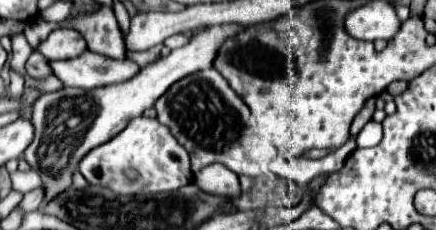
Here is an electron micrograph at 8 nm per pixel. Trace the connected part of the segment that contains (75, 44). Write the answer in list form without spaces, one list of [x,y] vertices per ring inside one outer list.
[[[54,29],[46,41],[40,43],[38,51],[50,59],[74,59],[88,49],[84,37],[76,29]]]

